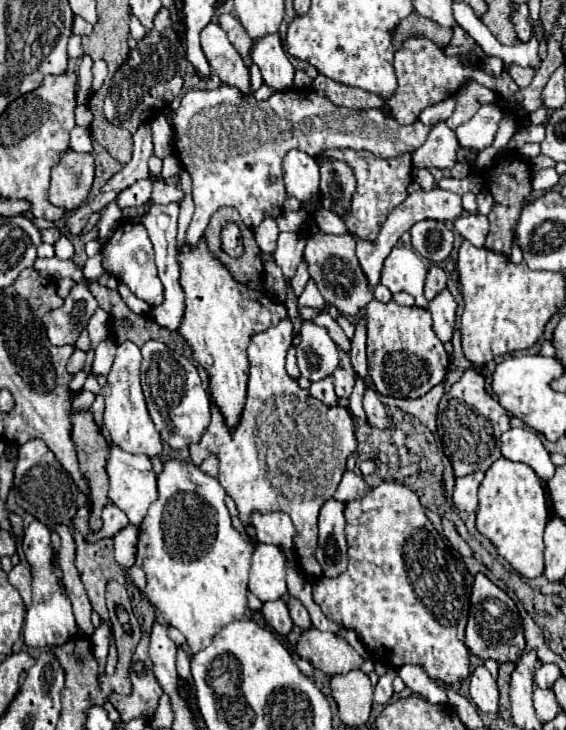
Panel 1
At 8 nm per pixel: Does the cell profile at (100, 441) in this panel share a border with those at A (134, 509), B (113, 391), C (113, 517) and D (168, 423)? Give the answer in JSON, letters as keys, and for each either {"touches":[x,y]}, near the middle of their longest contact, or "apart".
{"A":{"touches":[107,474]},"B":{"touches":[107,435]},"C":{"touches":[101,518]},"D":"apart"}

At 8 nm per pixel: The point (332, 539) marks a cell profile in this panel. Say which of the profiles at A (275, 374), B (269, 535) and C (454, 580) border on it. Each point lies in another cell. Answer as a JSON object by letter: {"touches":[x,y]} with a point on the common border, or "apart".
{"A":{"touches":[317,536]},"B":"apart","C":{"touches":[346,547]}}

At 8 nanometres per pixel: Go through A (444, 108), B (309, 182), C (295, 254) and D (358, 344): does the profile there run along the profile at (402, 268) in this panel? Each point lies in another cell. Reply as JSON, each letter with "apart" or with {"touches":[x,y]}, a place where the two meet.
{"A":"apart","B":"apart","C":"apart","D":"apart"}

